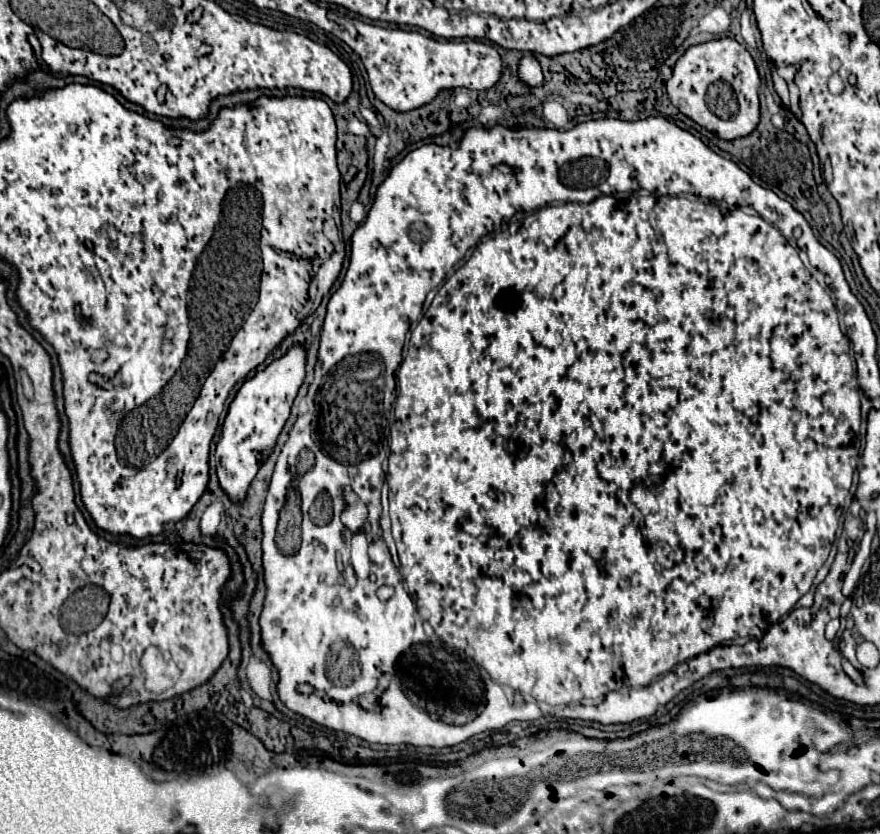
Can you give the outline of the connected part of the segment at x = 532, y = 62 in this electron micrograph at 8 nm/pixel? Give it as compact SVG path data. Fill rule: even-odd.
M523 56L521 64L519 64L519 78L521 78L521 82L525 82L529 86L541 86L543 84L541 66L533 56Z

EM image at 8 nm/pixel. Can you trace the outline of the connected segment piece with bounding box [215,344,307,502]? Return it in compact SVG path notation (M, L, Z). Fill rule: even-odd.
M293 344L281 358L273 360L253 378L247 378L229 404L221 438L215 446L215 460L219 486L231 502L243 502L247 498L251 480L261 466L261 456L269 456L273 452L275 442L289 418L293 398L305 380L305 362L305 348L301 344Z

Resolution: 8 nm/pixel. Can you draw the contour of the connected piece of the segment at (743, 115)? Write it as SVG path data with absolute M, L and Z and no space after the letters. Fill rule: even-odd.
M719 38L691 46L677 60L665 86L671 104L685 116L719 138L733 140L751 134L759 124L759 82L759 72L745 46L731 38ZM745 72L755 72L755 78L751 80Z

